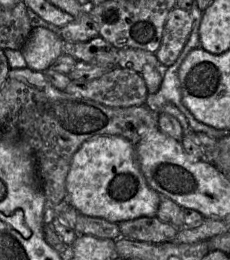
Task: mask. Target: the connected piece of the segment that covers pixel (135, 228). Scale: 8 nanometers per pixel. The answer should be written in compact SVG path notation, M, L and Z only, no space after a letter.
M142 216L118 223L120 237L148 243L171 242L178 229L170 223L161 221L157 216Z

